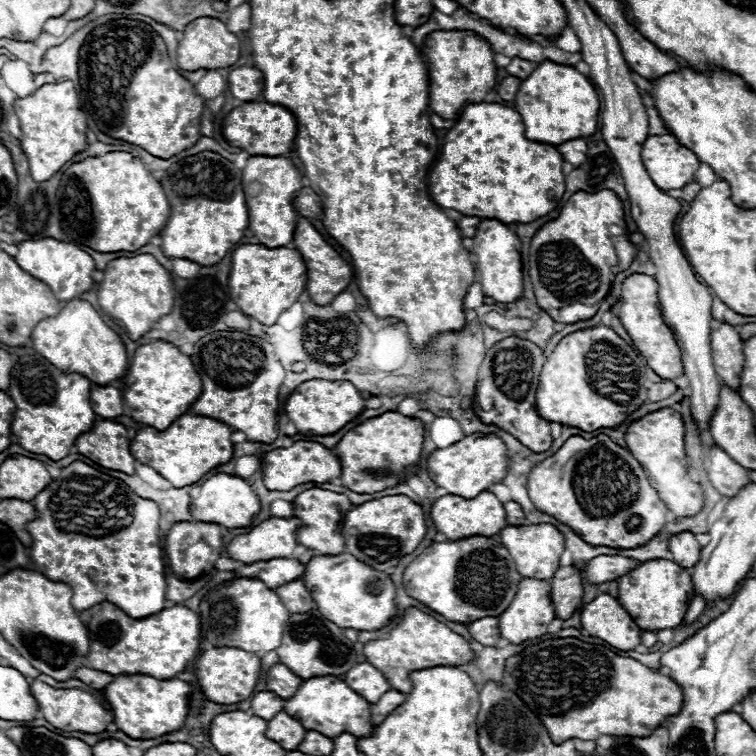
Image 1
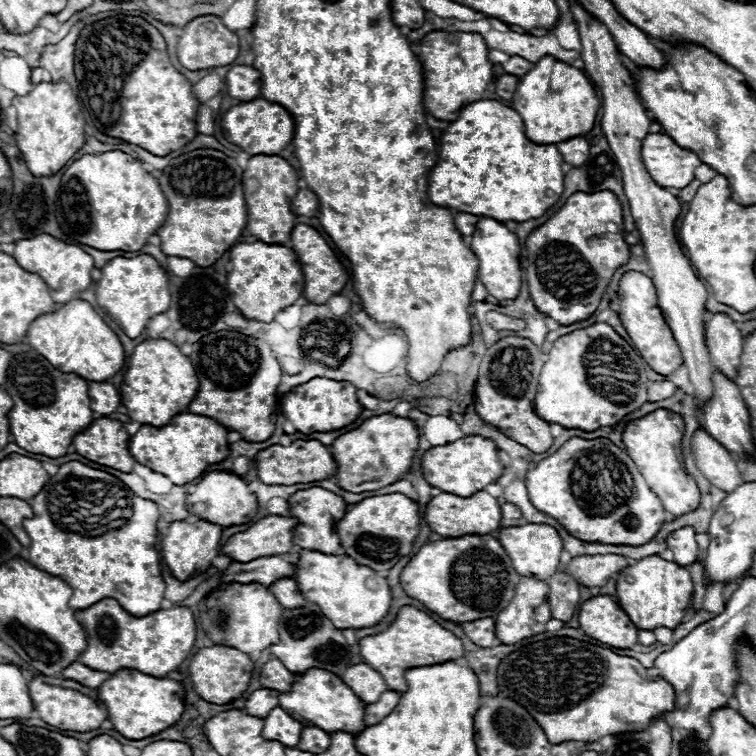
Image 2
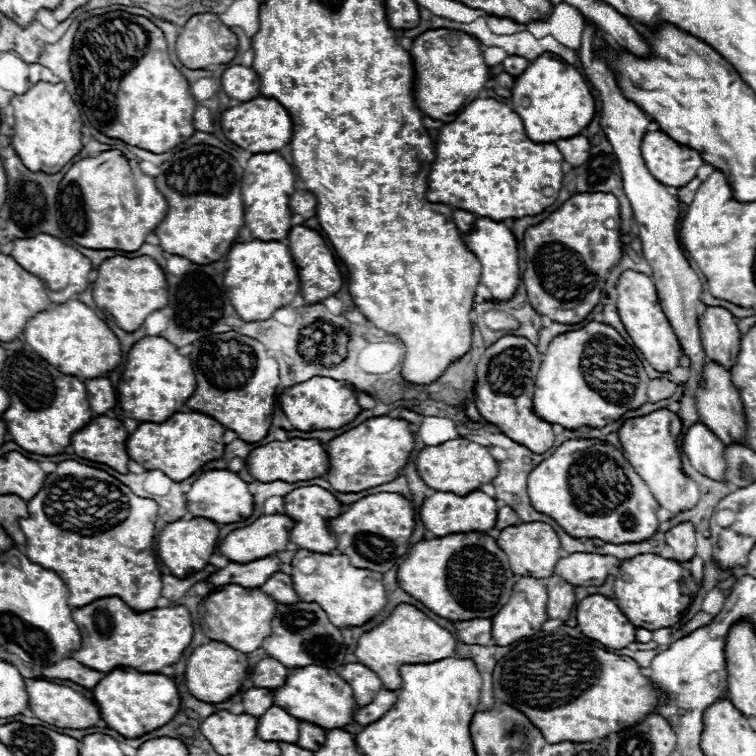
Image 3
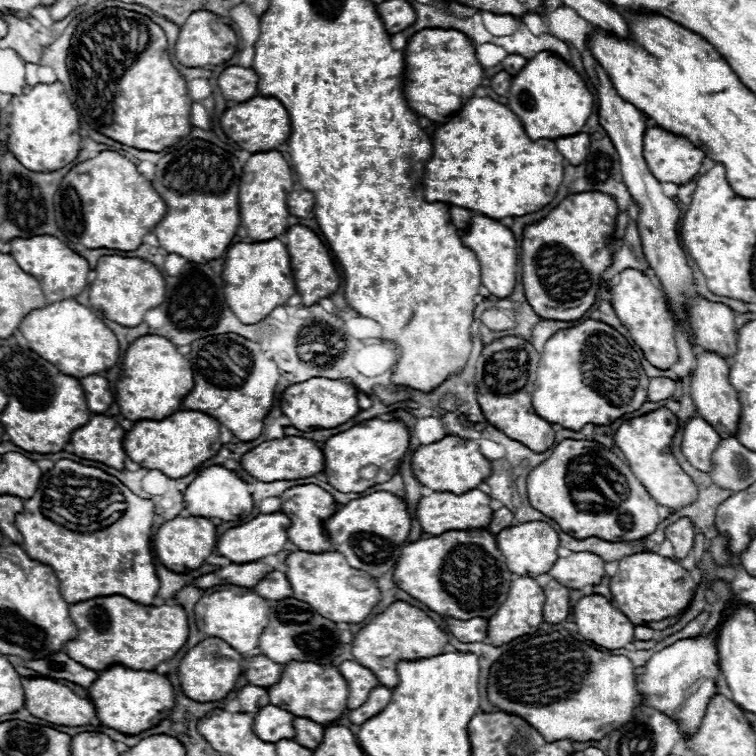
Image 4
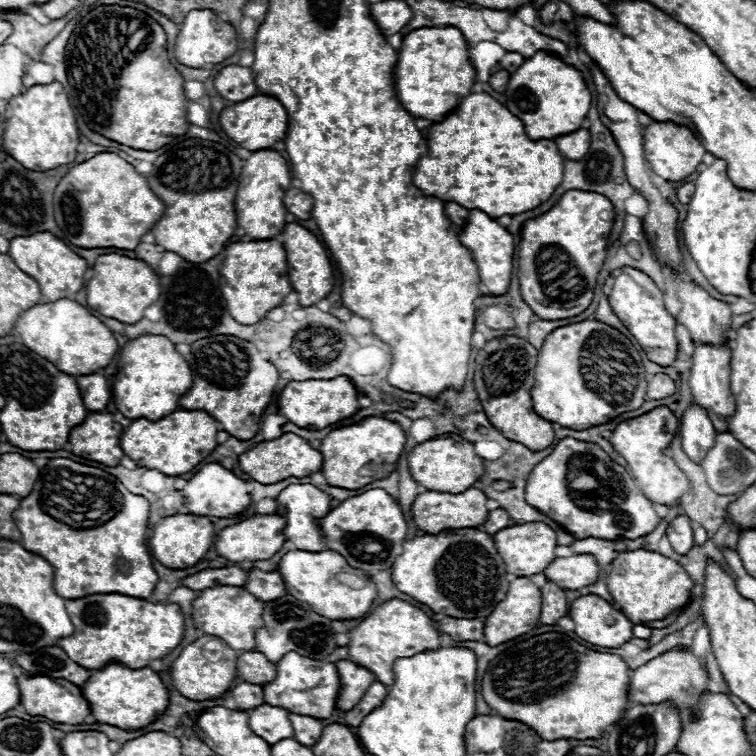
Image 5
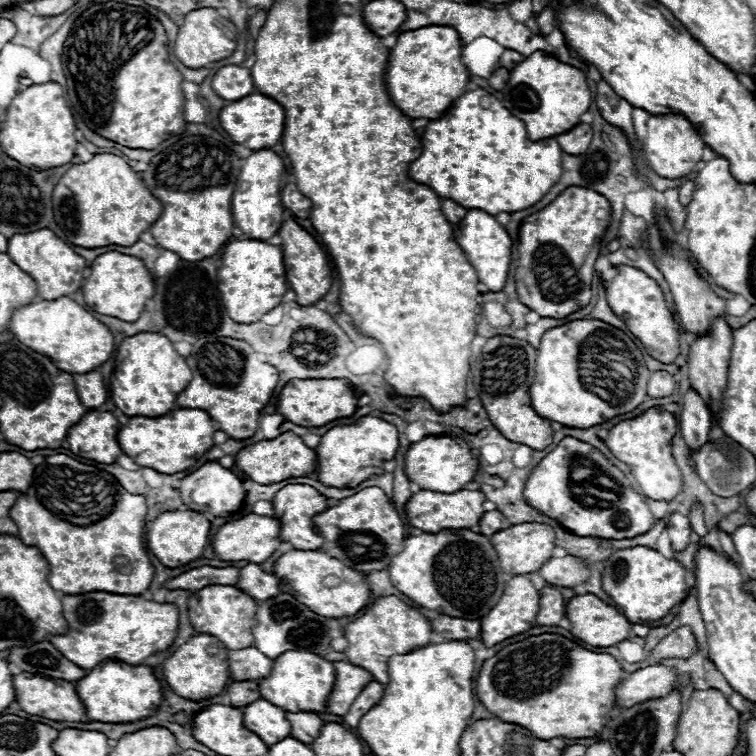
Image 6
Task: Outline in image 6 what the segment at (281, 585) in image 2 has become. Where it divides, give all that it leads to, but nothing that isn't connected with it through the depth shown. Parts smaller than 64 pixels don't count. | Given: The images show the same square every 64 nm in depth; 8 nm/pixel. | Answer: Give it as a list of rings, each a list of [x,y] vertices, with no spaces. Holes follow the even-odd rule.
[[[248,564],[240,570],[238,582],[234,584],[242,592],[248,592],[254,600],[268,600],[272,596],[278,596],[278,578],[274,574],[266,574],[260,570],[258,564]]]

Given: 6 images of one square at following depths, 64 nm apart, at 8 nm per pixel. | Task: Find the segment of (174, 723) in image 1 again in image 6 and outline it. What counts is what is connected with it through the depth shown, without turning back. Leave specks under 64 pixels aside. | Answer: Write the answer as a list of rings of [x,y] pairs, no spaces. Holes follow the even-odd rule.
[[[102,662],[74,682],[74,688],[90,720],[112,720],[112,724],[134,722],[148,718],[162,704],[162,686],[150,666],[144,664],[130,666],[124,662]]]

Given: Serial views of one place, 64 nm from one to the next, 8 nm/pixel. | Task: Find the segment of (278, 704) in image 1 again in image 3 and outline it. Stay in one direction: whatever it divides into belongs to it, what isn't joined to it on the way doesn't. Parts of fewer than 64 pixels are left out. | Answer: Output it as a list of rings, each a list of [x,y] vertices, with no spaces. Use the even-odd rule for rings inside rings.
[[[248,688],[242,694],[242,706],[244,706],[244,712],[252,712],[252,716],[262,716],[270,706],[274,706],[272,690],[270,688]]]

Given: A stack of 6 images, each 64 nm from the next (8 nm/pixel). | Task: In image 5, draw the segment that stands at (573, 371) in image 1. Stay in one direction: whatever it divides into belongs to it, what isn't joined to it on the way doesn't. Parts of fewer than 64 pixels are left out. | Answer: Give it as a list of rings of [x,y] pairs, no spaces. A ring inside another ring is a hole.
[[[584,320],[552,330],[538,350],[536,384],[532,386],[532,408],[548,422],[572,430],[586,430],[590,426],[606,424],[612,418],[640,408],[646,400],[646,370],[640,352],[616,328]],[[592,358],[600,368],[592,368]],[[614,368],[614,370],[612,370]],[[606,370],[616,376],[606,384]],[[578,372],[586,380],[578,380]]]

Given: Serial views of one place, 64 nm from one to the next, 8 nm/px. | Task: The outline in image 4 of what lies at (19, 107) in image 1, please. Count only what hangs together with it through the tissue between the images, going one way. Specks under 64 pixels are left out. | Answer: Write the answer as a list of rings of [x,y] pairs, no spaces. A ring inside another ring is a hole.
[[[62,82],[54,84],[36,84],[28,88],[24,94],[14,96],[10,116],[10,134],[8,134],[8,150],[24,164],[24,168],[32,172],[52,172],[70,164],[80,152],[80,122],[78,114],[68,100]]]

